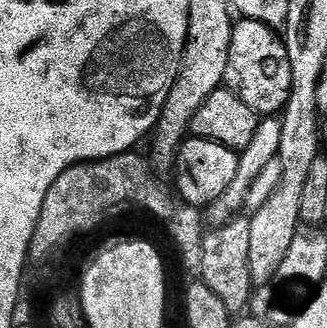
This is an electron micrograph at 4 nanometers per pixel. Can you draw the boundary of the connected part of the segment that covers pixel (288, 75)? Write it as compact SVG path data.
M251 18L235 21L225 85L260 116L281 115L292 88L292 69L279 33Z

